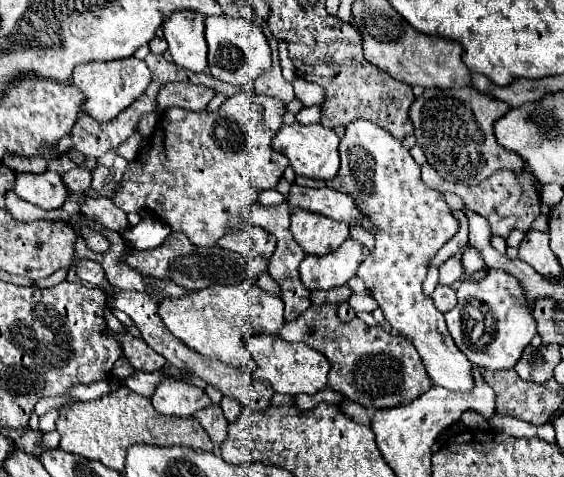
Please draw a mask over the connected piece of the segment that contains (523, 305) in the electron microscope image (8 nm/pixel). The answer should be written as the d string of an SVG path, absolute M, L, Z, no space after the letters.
M491 268L479 284L463 284L457 290L457 298L457 306L445 312L445 320L459 350L471 360L473 366L485 370L513 368L521 358L523 348L537 332L529 300L525 298L521 284L513 276Z

